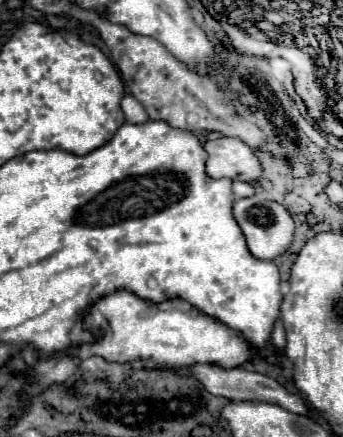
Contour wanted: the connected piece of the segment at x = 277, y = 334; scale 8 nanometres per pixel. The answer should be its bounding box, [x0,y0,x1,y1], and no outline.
[271,320,285,350]

